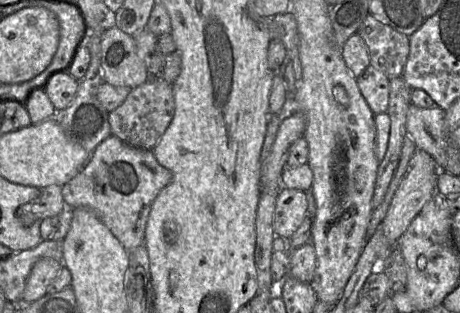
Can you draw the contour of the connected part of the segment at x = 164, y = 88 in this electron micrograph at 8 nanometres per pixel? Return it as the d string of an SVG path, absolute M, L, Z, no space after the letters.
M152 77L151 81L132 89L126 100L109 113L111 134L130 146L152 150L171 123L174 111L172 84Z

